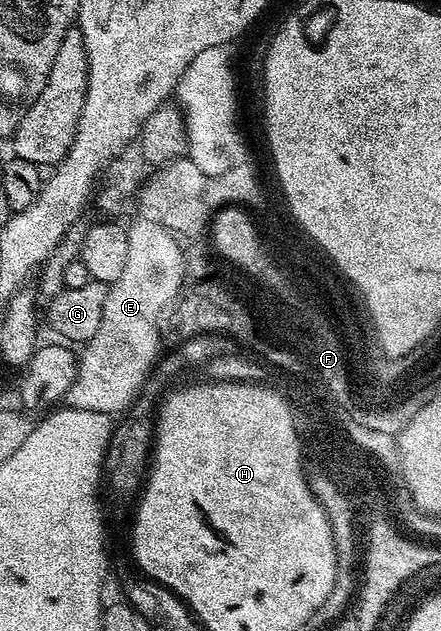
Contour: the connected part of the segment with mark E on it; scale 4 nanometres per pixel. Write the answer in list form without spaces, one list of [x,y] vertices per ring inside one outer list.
[[[145,219],[136,221],[128,229],[130,238],[124,271],[120,279],[108,286],[104,319],[96,335],[85,342],[83,349],[86,350],[81,350],[78,358],[78,374],[64,398],[65,404],[75,409],[111,415],[122,415],[129,410],[160,360],[162,328],[169,317],[171,320],[184,289],[182,276],[188,273],[187,258],[178,246],[179,238],[165,224]]]

